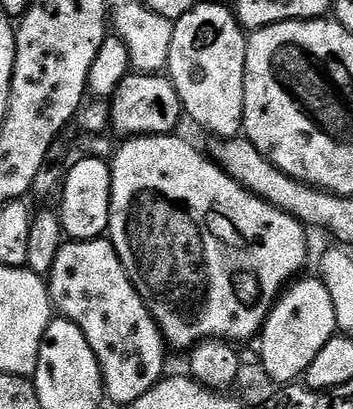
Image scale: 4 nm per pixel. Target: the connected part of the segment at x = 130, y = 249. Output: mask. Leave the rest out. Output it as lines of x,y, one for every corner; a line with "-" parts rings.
146,134
121,141
116,155
110,158
112,167
112,203
110,204
110,220
108,221
107,237
122,260
122,268
126,268
126,276
134,284
134,288
148,305
153,320
158,324
160,333
164,335
165,343
176,350
191,351
199,342
223,340
229,344
241,344
247,338
255,339
264,329
264,322
269,312
276,304
282,291
301,273
300,270
308,262
308,238
303,222
292,218
276,206
271,206
263,198
241,186
235,178
225,172
223,166
217,164
211,157
199,154
188,142
183,142
180,136
170,134

